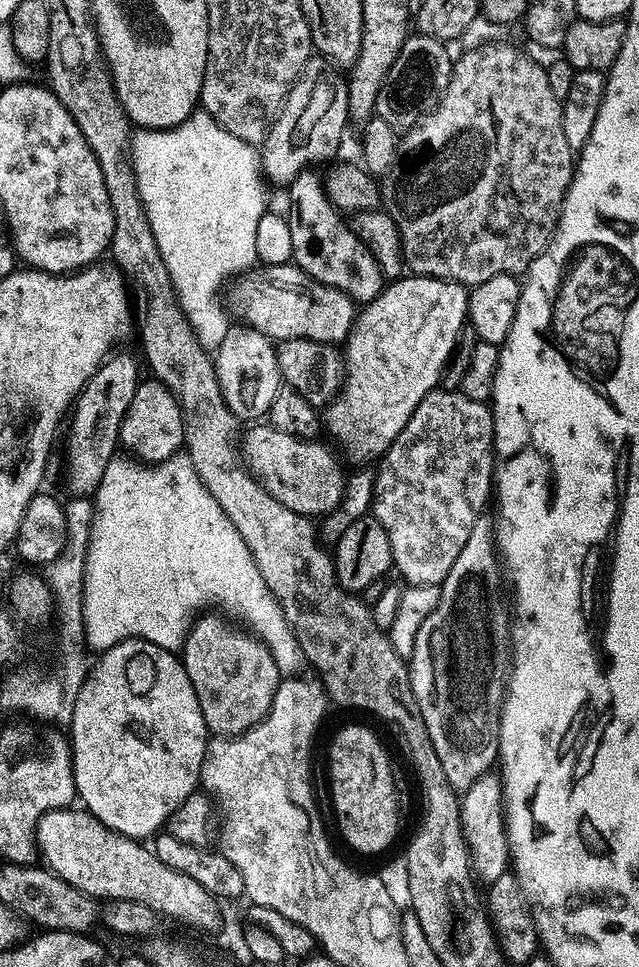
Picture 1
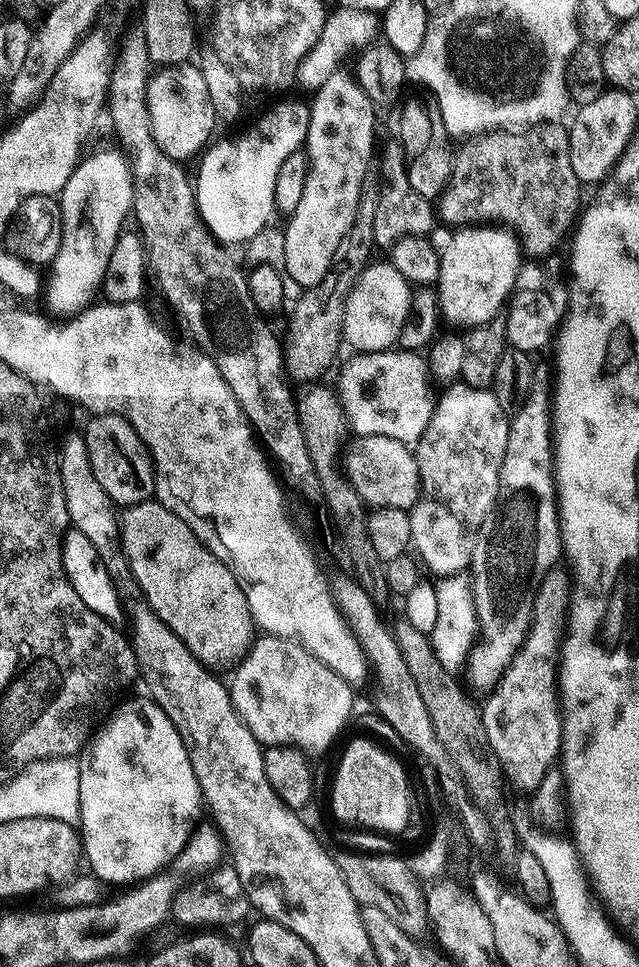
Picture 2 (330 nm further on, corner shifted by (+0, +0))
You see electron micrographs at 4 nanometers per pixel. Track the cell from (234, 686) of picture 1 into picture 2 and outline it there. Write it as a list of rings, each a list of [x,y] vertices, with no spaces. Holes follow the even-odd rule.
[[[155,499],[140,504],[127,505],[118,516],[118,547],[123,563],[128,563],[147,607],[172,633],[195,654],[205,666],[214,662],[232,660],[236,662],[247,653],[254,643],[252,611],[248,609],[248,598],[241,581],[237,580],[228,565],[218,562],[212,549],[203,544],[166,505]]]

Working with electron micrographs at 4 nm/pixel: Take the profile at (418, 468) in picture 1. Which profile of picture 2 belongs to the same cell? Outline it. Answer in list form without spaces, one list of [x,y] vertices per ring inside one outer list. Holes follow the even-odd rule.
[[[463,382],[453,383],[445,388],[448,389],[445,390],[444,397],[439,397],[436,412],[426,426],[422,438],[414,445],[422,495],[408,512],[411,547],[419,563],[427,571],[429,568],[436,578],[463,573],[471,565],[478,530],[496,505],[510,423],[509,413],[504,412],[502,406],[498,406],[498,398],[489,389],[471,388]]]

